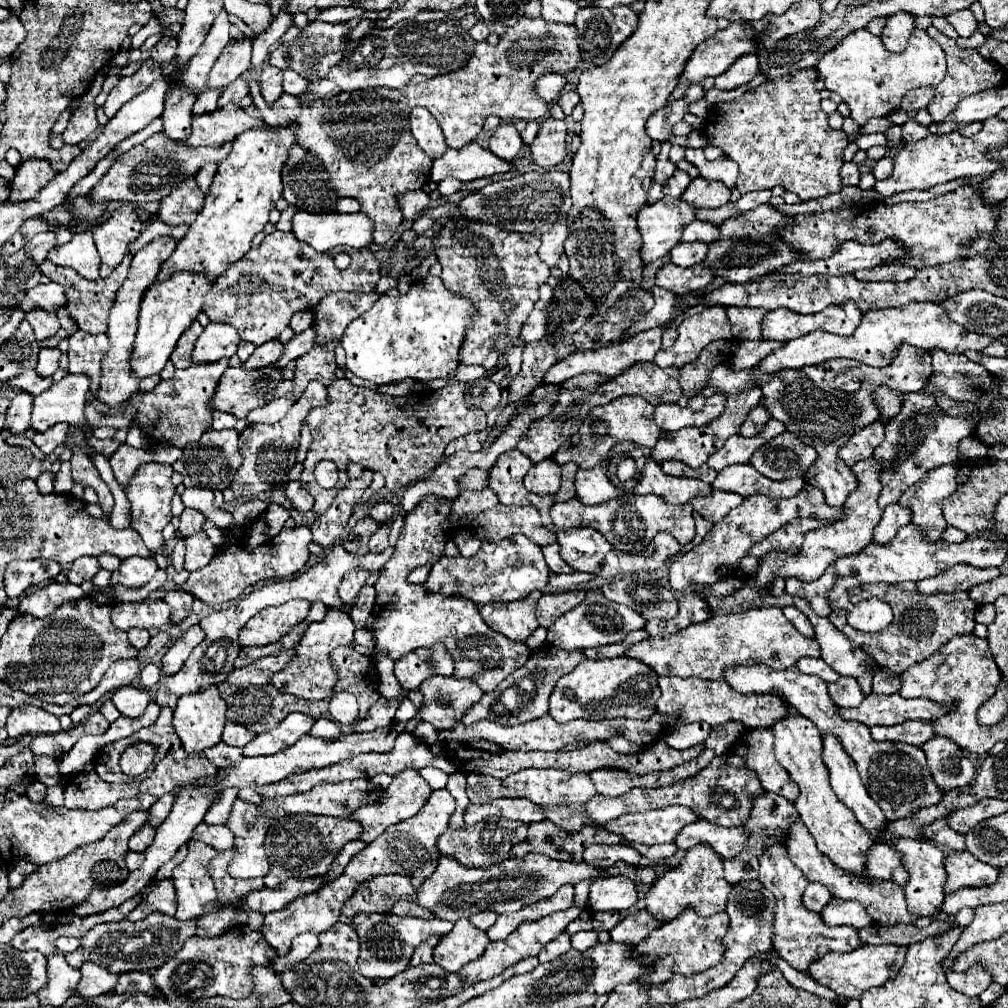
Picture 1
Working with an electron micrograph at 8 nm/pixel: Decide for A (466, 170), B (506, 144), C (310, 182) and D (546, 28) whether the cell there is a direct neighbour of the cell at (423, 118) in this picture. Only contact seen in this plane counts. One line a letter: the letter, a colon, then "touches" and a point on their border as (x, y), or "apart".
A: touches (442, 155)
B: apart
C: apart
D: touches (414, 137)

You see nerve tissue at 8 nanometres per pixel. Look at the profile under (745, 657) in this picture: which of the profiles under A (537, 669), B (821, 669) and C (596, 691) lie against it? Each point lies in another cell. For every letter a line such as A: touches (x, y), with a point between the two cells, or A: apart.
A: touches (634, 645)
B: touches (806, 656)
C: touches (642, 664)

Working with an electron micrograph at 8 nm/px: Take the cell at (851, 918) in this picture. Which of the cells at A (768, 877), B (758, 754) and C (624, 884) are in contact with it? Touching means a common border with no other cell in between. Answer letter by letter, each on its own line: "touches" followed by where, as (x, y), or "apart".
A: touches (836, 925)
B: apart
C: apart

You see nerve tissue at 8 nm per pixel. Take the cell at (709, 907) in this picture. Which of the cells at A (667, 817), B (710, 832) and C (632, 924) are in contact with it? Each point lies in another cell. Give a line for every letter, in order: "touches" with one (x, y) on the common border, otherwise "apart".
A: apart
B: touches (709, 847)
C: touches (653, 916)

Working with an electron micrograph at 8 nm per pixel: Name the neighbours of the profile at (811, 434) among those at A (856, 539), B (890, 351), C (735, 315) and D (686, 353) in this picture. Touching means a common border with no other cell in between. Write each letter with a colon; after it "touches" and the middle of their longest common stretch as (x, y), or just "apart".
A: touches (857, 486)
B: touches (856, 360)
C: apart
D: apart

